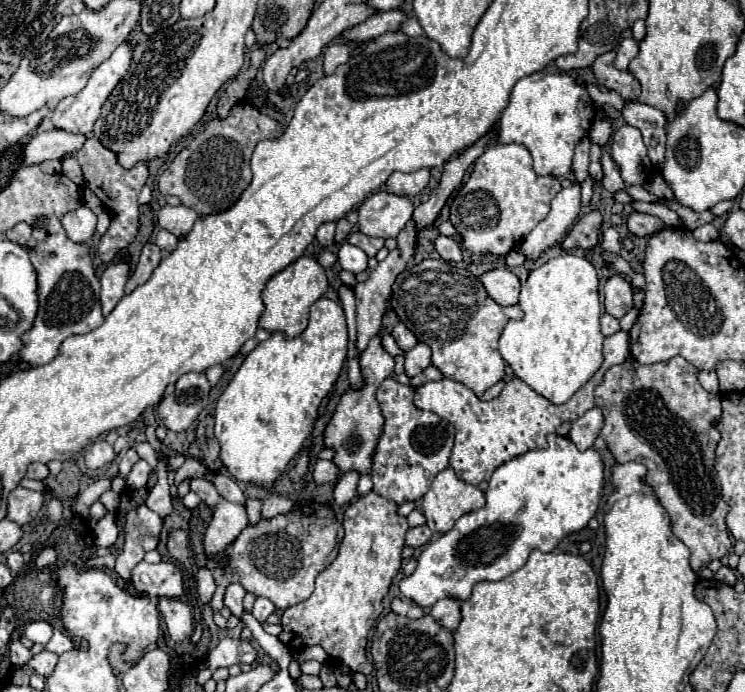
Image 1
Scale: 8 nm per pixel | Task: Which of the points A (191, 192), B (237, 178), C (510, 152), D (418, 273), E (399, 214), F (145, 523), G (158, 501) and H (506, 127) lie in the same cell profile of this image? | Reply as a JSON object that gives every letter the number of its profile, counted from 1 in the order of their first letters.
{"A":1,"B":1,"C":2,"D":3,"E":4,"F":5,"G":6,"H":7}

